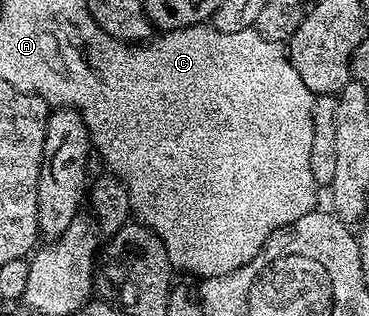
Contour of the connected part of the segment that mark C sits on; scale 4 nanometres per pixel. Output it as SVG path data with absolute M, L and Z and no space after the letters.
M92 21L88 24L88 43L80 43L80 51L84 51L84 63L56 63L56 100L52 102L51 106L53 108L75 107L80 112L88 130L88 136L92 139L95 154L100 154L101 161L108 166L105 168L111 174L117 175L124 182L124 188L128 191L128 206L131 214L159 237L168 254L168 262L172 264L173 268L180 270L181 267L182 270L189 271L192 275L200 275L199 277L225 275L234 269L238 269L246 261L253 259L260 252L260 246L278 229L282 229L286 225L298 221L298 217L310 213L317 206L316 194L318 194L318 188L314 177L310 173L310 165L308 164L308 150L310 149L310 137L312 136L312 100L314 98L314 91L311 91L304 84L304 79L300 76L299 69L288 60L288 55L284 52L285 48L281 44L266 41L254 29L243 31L242 33L218 33L211 25L180 25L175 29L165 30L163 33L165 35L157 34L147 45L129 45L120 43L117 39L112 39L102 28Z

